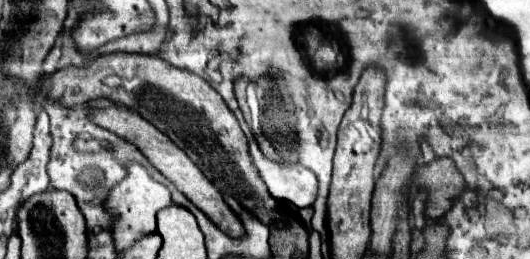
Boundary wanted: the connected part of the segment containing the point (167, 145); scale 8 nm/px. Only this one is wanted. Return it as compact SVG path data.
M115 104L105 106L105 108L101 108L101 106L91 106L89 118L91 118L91 122L95 122L97 126L101 126L101 128L105 128L105 130L111 130L111 132L117 134L119 138L123 138L123 140L135 144L135 146L141 150L141 154L143 154L167 180L171 180L171 182L175 184L175 188L181 190L211 222L215 222L215 226L217 226L221 232L225 232L225 234L231 236L231 238L243 238L243 236L245 236L245 226L243 226L243 222L241 222L239 216L227 206L227 202L225 202L223 196L217 192L217 188L203 176L203 172L191 162L191 158L189 158L177 144L173 144L163 132L159 132L153 124L149 124L149 122L147 122L145 118L141 118L137 112L131 112L131 110L127 110L127 108L119 108L119 106L115 106Z

